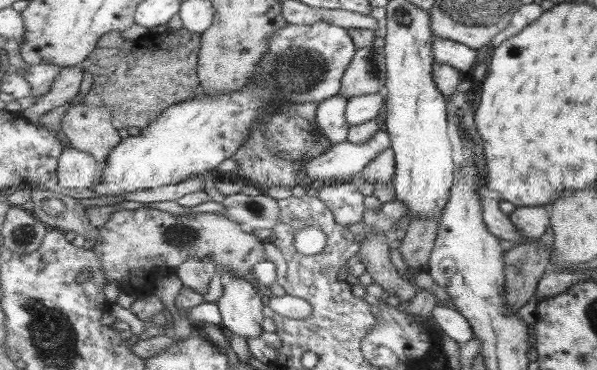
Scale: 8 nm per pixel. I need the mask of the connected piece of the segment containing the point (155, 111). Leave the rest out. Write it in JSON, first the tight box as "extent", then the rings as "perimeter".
{"extent":[81,28,203,132],"perimeter":[[[187,28],[179,31],[149,34],[137,40],[125,40],[121,32],[105,34],[97,49],[81,63],[84,71],[91,73],[94,84],[84,99],[84,104],[93,107],[107,107],[113,111],[113,125],[124,132],[128,127],[149,128],[165,110],[203,95],[198,65],[201,61],[202,33],[193,33]]]}

